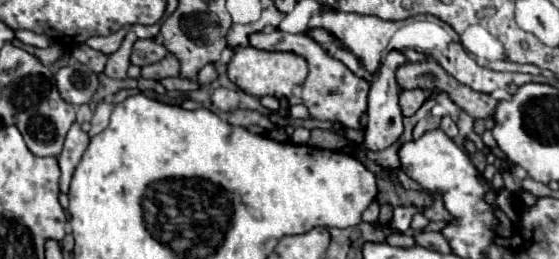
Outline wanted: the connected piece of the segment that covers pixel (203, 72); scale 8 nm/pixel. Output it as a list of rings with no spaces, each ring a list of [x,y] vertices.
[[[207,64],[207,66],[203,66],[201,70],[199,70],[199,74],[197,74],[197,82],[199,84],[211,84],[213,80],[217,78],[217,72],[215,72],[215,66],[213,64]]]

